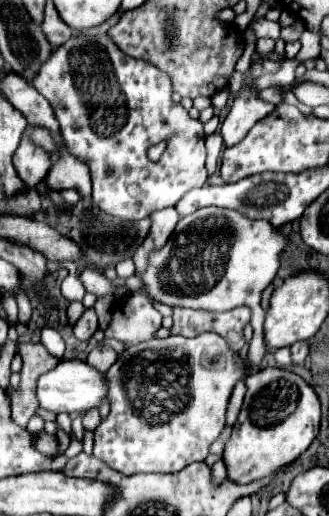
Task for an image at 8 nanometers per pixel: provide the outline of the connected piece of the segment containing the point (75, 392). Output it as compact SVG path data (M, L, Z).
M72 358L62 360L56 368L42 374L38 378L38 400L40 408L52 410L56 414L60 412L88 412L92 408L100 408L104 400L108 400L108 380L102 372L96 372L88 362Z

